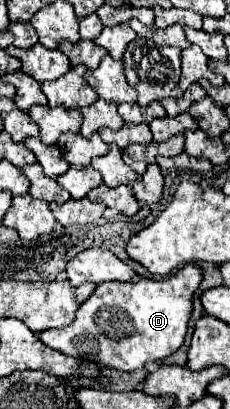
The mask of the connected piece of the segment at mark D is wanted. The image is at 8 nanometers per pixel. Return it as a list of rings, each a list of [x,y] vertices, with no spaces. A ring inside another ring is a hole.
[[[187,264],[175,276],[163,280],[139,278],[135,282],[99,284],[69,326],[45,330],[39,340],[77,360],[91,360],[125,372],[139,370],[149,362],[173,356],[181,348],[193,312],[193,294],[201,282],[203,270],[197,264]]]

